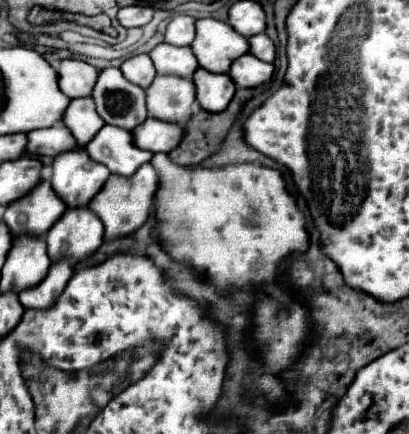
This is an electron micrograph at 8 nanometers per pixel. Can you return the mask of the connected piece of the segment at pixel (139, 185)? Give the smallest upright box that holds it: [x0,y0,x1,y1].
[89,163,159,239]

